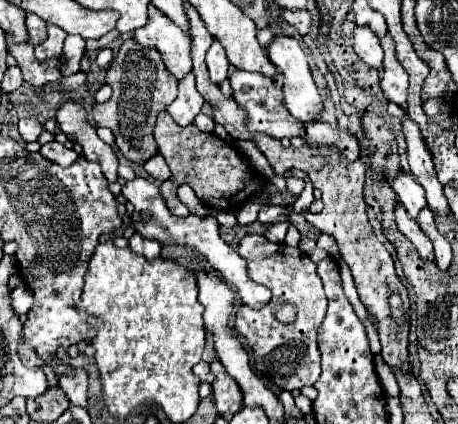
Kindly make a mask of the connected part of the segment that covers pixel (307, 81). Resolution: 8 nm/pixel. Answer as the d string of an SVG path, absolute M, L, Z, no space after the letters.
M277 34L273 36L271 44L267 46L267 56L269 60L283 72L285 76L285 84L283 84L283 94L285 94L285 106L287 110L301 120L303 124L315 120L315 116L323 110L323 98L317 92L317 86L313 82L309 64L307 64L307 54L303 52L301 44L293 38L293 36L285 36L285 34Z

